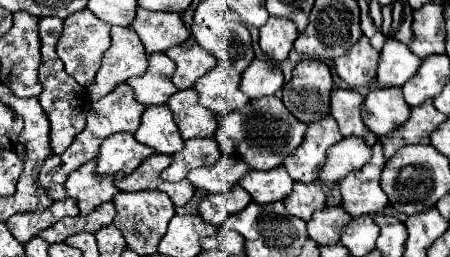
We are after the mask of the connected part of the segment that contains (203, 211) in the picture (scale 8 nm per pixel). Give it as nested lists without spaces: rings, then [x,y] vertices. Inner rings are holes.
[[[236,184],[234,188],[230,188],[226,192],[204,196],[198,204],[198,212],[206,222],[210,222],[214,226],[222,226],[230,214],[244,210],[250,202],[252,202],[250,194]]]

